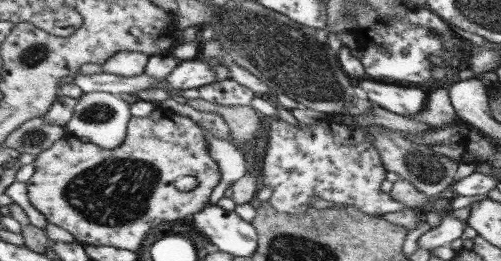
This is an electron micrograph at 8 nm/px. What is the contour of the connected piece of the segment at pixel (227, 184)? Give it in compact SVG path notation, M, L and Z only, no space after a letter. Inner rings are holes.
M203 128L203 133L207 136L207 142L211 144L211 156L215 157L215 162L219 164L219 168L222 168L224 176L211 196L210 204L217 205L218 201L224 198L226 190L246 176L248 171L246 154L237 148L232 139L217 138L206 128Z

